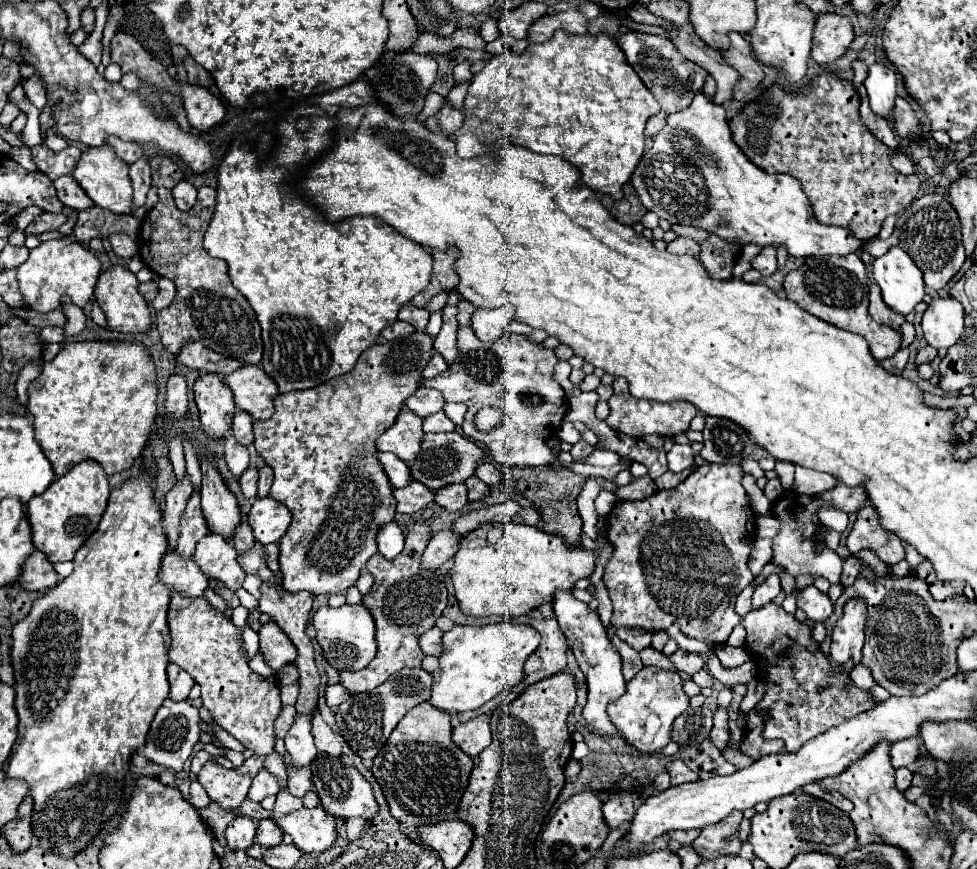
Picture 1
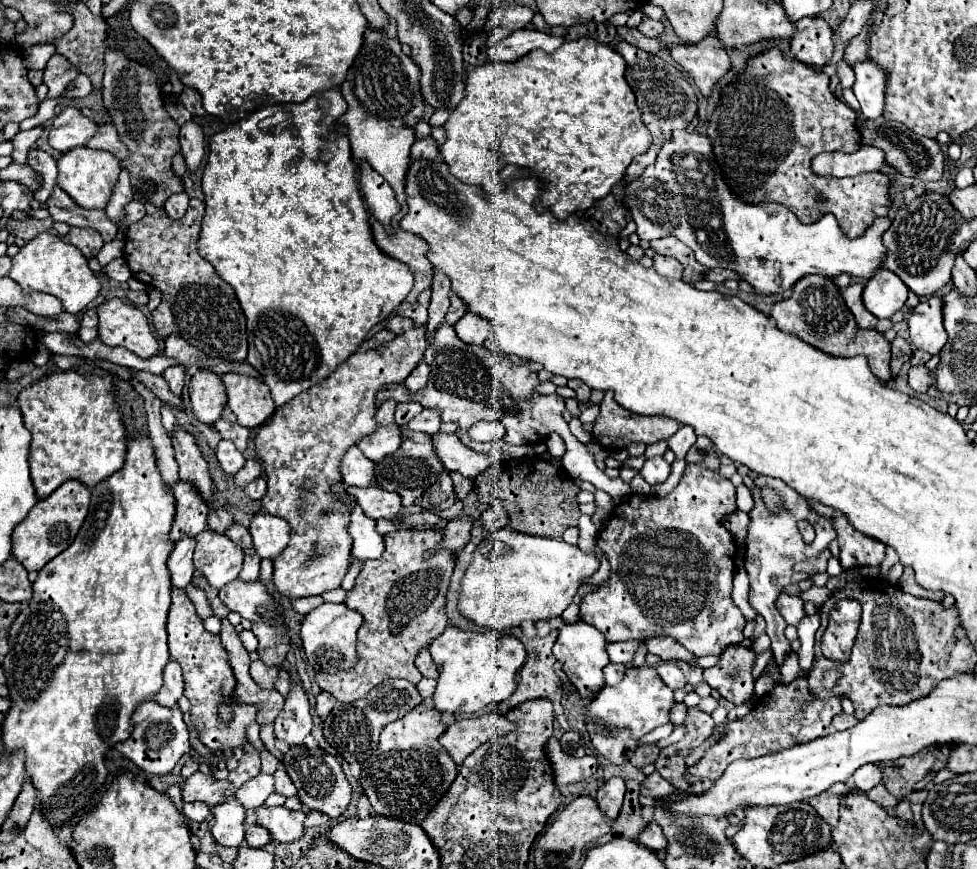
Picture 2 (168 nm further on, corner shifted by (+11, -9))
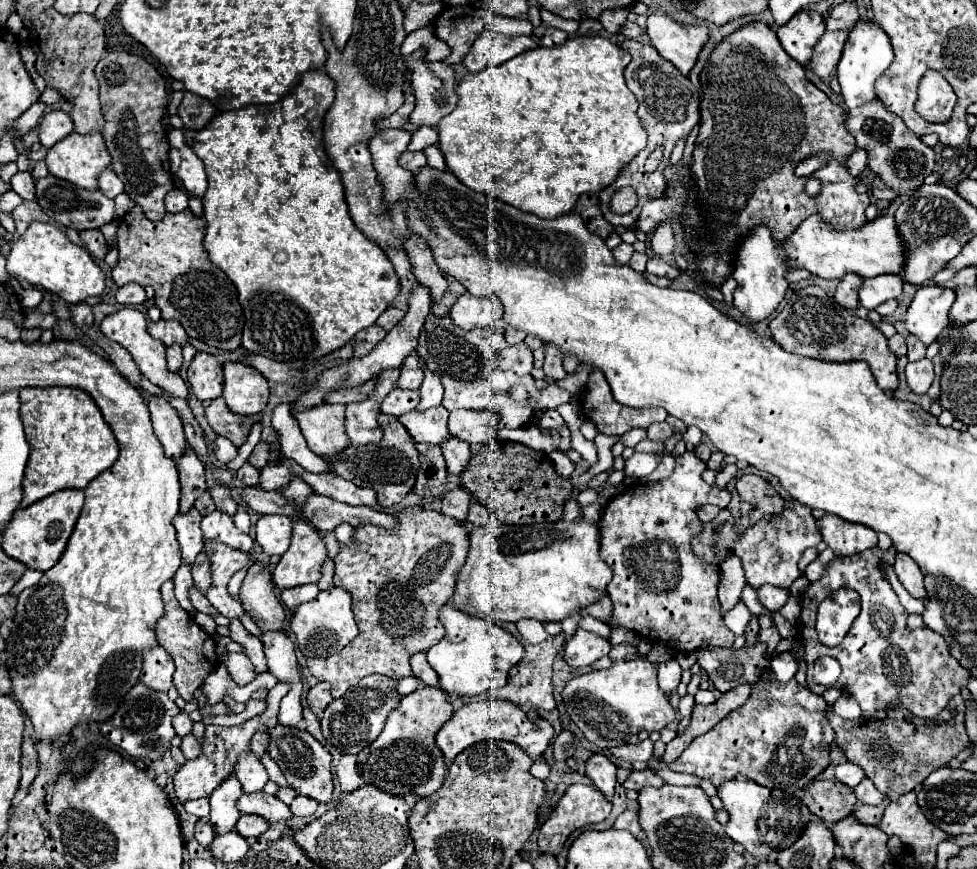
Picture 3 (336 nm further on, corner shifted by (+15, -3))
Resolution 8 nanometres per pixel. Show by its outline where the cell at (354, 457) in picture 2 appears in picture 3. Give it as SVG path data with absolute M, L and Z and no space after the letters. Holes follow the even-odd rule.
M320 405L296 415L302 435L306 437L308 447L332 461L342 451L350 447L350 439L344 433L344 405ZM328 425L332 425L328 429Z

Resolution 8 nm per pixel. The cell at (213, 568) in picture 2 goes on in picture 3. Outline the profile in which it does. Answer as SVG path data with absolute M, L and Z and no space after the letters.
M214 511L208 513L202 523L200 529L204 533L204 541L220 541L232 549L240 549L240 551L250 551L252 549L252 539L244 533L240 533L234 527L234 521L222 513L222 511Z

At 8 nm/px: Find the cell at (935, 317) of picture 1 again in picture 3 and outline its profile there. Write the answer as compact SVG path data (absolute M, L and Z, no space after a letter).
M938 285L920 287L906 313L908 333L918 337L924 345L936 341L948 325L948 311L954 299L956 295L952 289L942 289Z

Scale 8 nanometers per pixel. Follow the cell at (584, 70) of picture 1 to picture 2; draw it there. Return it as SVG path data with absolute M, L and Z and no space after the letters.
M582 37L582 39L576 39L576 41L566 41L554 53L544 53L542 49L536 49L536 51L524 55L522 59L518 59L516 63L486 63L486 65L480 65L468 75L466 95L464 95L462 103L450 113L448 121L444 123L446 143L440 147L440 155L442 155L444 163L450 167L450 173L454 177L458 177L460 181L464 181L468 185L484 187L486 193L498 193L500 189L504 189L504 185L490 185L490 177L498 177L506 165L516 165L516 167L530 169L536 175L536 179L540 179L540 183L542 183L542 193L534 203L538 213L540 211L550 211L558 219L566 219L570 213L582 213L588 207L592 207L592 203L596 199L606 197L610 193L610 189L618 181L624 179L624 173L626 173L628 165L632 163L632 159L636 155L646 153L648 147L652 145L652 135L648 133L646 125L640 121L640 109L636 105L632 89L628 87L628 83L624 79L624 71L626 71L624 57L618 51L614 51L612 47L608 47L604 43L598 43L590 37Z

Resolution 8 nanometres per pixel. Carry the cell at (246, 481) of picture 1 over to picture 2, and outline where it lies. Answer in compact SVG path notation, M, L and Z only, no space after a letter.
M248 459L246 465L234 475L234 481L236 481L238 487L244 489L250 481L254 481L256 477L260 477L260 473L262 473L262 465L260 465L260 461L258 461L258 459Z

